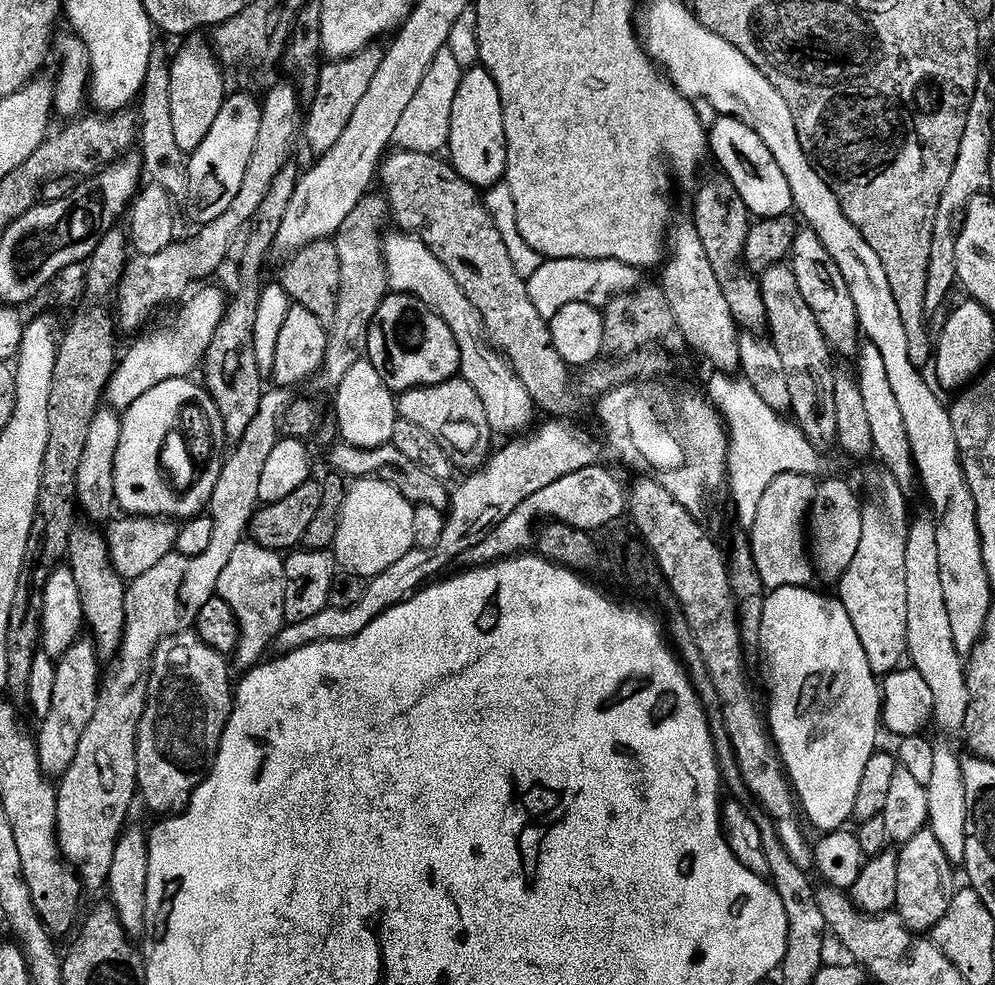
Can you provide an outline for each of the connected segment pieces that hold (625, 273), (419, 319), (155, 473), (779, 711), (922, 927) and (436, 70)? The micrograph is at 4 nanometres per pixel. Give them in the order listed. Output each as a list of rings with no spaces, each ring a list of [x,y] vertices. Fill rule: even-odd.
[[[562,258],[561,260],[545,259],[528,282],[530,302],[534,302],[538,314],[546,321],[552,321],[554,314],[562,310],[562,306],[571,304],[589,304],[603,309],[604,305],[615,296],[636,291],[641,283],[641,269],[632,268],[617,260],[583,260],[582,258]]]
[[[389,294],[378,306],[378,314],[368,331],[367,359],[371,360],[374,370],[378,370],[385,386],[396,394],[403,394],[411,388],[431,388],[434,384],[444,384],[460,370],[458,342],[450,326],[446,326],[446,322],[442,322],[442,318],[438,318],[438,314],[431,312],[418,298],[407,294]]]
[[[191,379],[167,380],[142,394],[138,402],[123,409],[120,421],[120,441],[118,458],[114,462],[114,490],[121,513],[130,516],[150,516],[153,518],[182,518],[195,509],[195,501],[182,502],[164,488],[160,471],[156,469],[156,452],[162,452],[164,435],[170,434],[170,426],[178,420],[191,400],[200,396],[201,389],[192,385]],[[200,391],[200,392],[199,392]],[[180,516],[180,517],[176,517]]]
[[[811,587],[806,588],[773,588],[764,597],[764,609],[762,610],[762,626],[758,643],[764,651],[764,660],[768,663],[768,692],[772,697],[766,700],[766,719],[768,730],[772,734],[772,741],[776,749],[780,751],[780,761],[783,762],[788,773],[788,779],[792,782],[792,790],[795,793],[799,807],[806,817],[807,823],[817,828],[820,832],[839,833],[845,827],[844,823],[853,819],[856,803],[858,802],[858,785],[862,783],[862,774],[866,771],[866,762],[878,750],[876,735],[880,732],[880,688],[878,677],[872,673],[870,662],[866,658],[866,650],[862,650],[862,642],[858,638],[858,630],[854,630],[854,622],[850,622],[850,614],[846,614],[843,604],[839,599],[823,596],[820,592],[812,592]]]
[[[930,830],[914,834],[899,849],[898,862],[898,898],[894,911],[906,922],[913,934],[928,934],[942,917],[950,910],[950,902],[958,890],[956,884],[957,869],[946,858],[946,850],[942,850],[942,842],[934,838]]]
[[[451,47],[443,48],[438,58],[434,58],[426,78],[422,78],[422,86],[418,86],[410,106],[406,106],[406,114],[402,114],[401,120],[398,121],[396,140],[412,140],[411,151],[436,154],[448,143],[454,98],[458,94],[458,86],[465,73],[465,69],[460,68],[459,58],[452,51]]]

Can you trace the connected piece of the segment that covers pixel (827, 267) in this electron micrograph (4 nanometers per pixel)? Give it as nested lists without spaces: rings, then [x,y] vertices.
[[[810,230],[797,231],[790,253],[790,267],[794,278],[798,278],[798,290],[802,290],[806,306],[814,310],[814,319],[818,321],[818,327],[828,340],[828,347],[837,357],[855,357],[862,343],[858,310],[854,310],[854,298],[850,295],[850,286],[846,286],[846,278],[842,278],[838,262],[830,258],[830,250],[822,246],[818,234]]]

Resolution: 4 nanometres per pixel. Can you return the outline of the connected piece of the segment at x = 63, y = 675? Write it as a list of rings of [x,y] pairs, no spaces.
[[[81,638],[66,654],[55,661],[56,677],[54,678],[54,698],[50,702],[50,710],[39,721],[40,733],[34,736],[34,751],[38,754],[45,777],[60,778],[66,770],[70,770],[70,762],[74,762],[74,754],[78,754],[78,742],[82,742],[82,733],[90,726],[90,718],[94,718],[94,710],[98,710],[98,698],[102,687],[100,653],[96,651],[91,639]]]

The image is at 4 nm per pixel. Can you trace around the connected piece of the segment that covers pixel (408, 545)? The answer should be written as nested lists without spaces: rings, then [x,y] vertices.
[[[360,478],[345,494],[340,525],[334,545],[336,563],[343,571],[371,578],[381,576],[398,558],[416,547],[414,514],[416,508],[392,484],[371,478]]]

